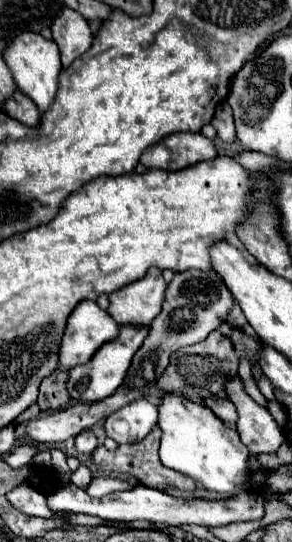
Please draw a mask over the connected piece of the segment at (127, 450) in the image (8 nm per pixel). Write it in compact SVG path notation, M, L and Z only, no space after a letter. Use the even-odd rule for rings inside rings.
M154 427L140 443L134 443L134 445L118 445L118 449L114 449L114 451L108 451L104 445L100 445L100 447L94 449L92 457L94 457L94 463L104 473L110 473L110 471L128 473L128 475L136 477L138 483L142 483L146 487L178 487L178 489L194 491L194 487L196 487L196 481L194 479L190 479L184 473L172 471L172 469L168 469L168 467L164 467L160 463L160 459L158 459L158 441L160 441L160 429Z

